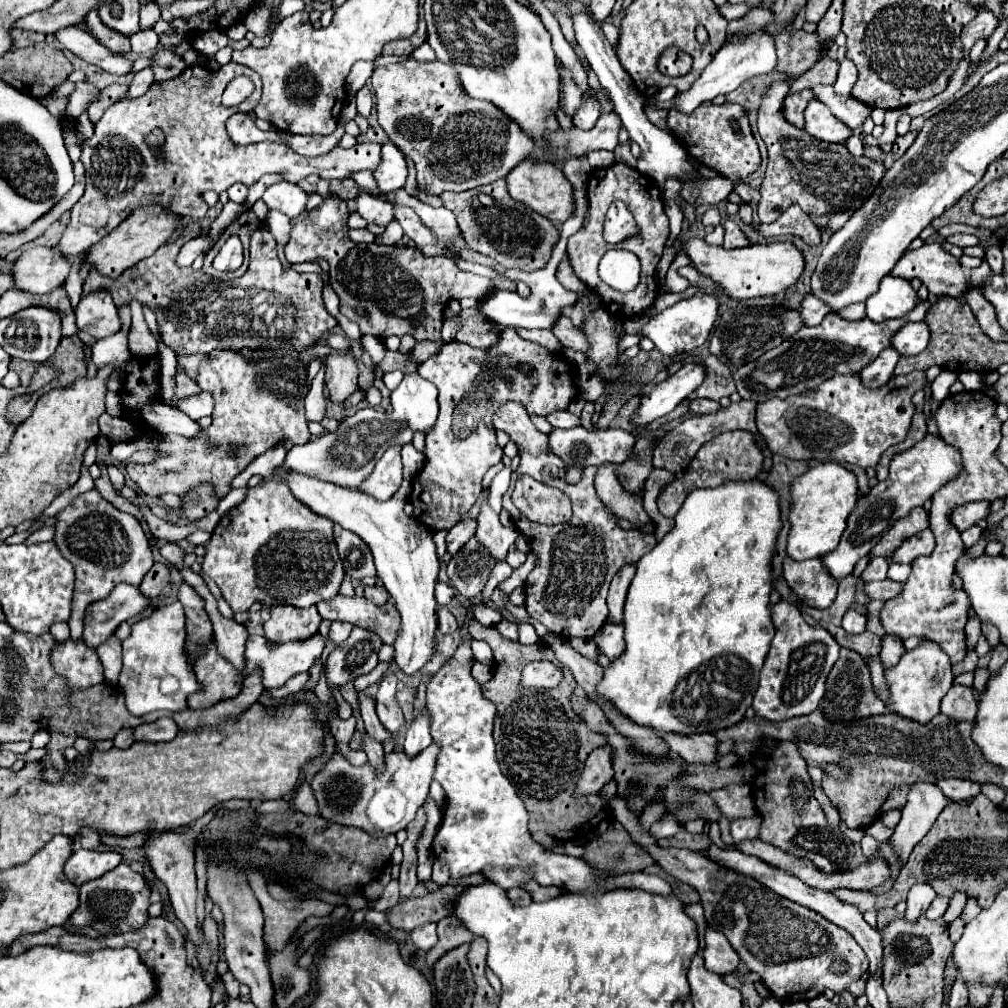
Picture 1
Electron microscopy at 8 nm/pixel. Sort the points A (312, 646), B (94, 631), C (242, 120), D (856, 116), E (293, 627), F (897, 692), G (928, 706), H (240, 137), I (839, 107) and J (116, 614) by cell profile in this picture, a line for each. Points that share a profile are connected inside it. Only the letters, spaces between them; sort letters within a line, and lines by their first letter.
A
B J
C H
D I
E
F G

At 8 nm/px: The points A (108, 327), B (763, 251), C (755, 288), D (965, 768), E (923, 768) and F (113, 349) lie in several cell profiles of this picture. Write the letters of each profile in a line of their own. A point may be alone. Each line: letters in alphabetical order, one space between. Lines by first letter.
A
B C
D E
F

